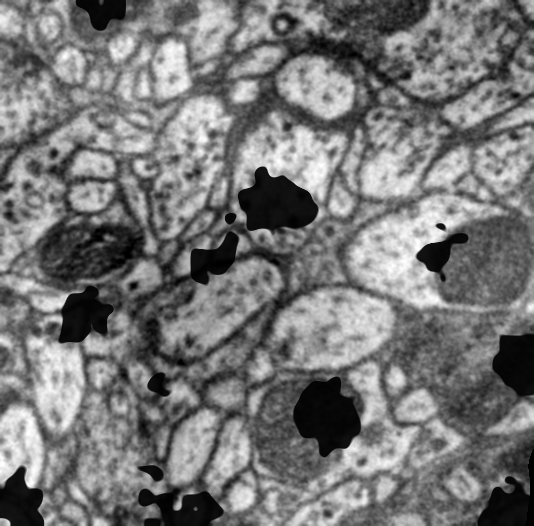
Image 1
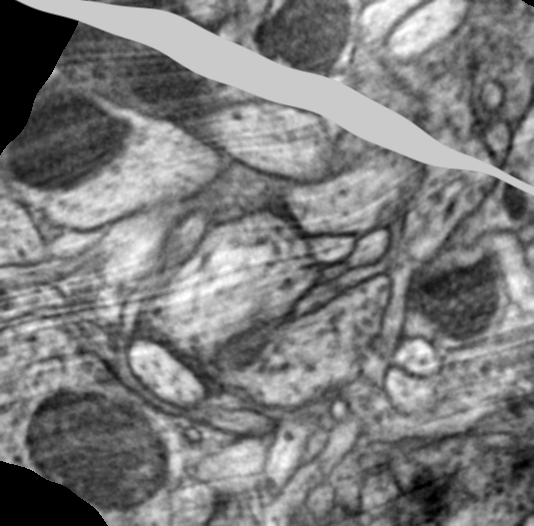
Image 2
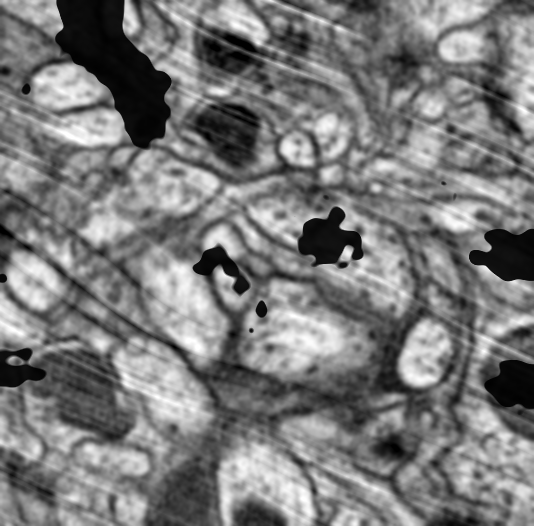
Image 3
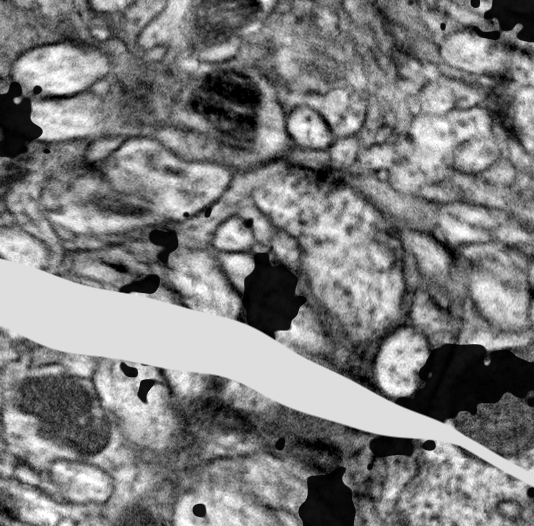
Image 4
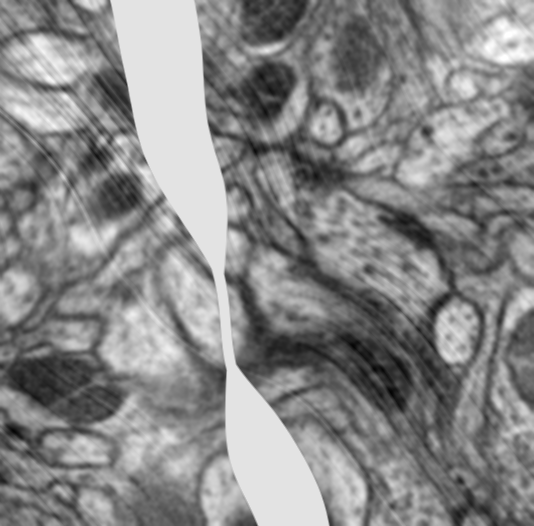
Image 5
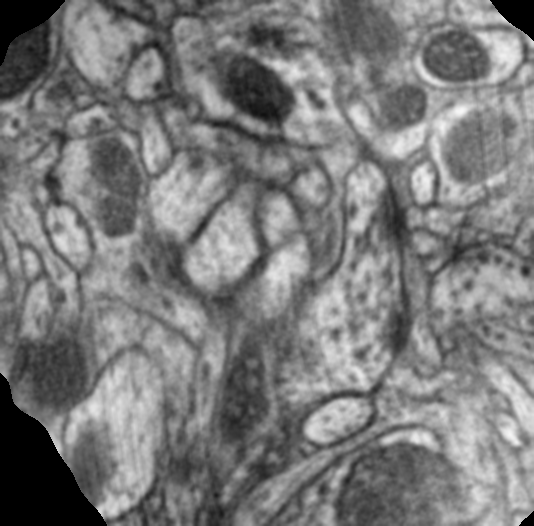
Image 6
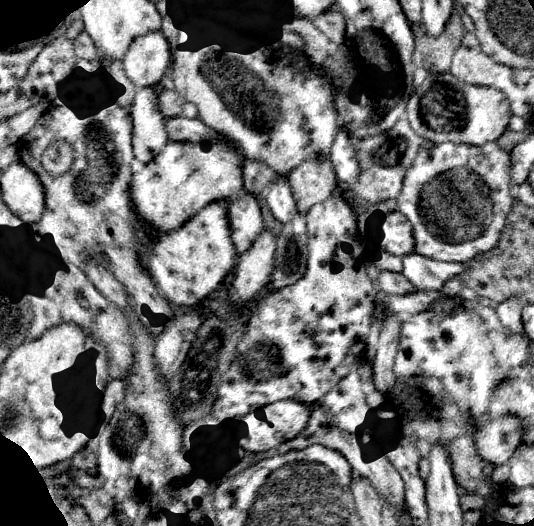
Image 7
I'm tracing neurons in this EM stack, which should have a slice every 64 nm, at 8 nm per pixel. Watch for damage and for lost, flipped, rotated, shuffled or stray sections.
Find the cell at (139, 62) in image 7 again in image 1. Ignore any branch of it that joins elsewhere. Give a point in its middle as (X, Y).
(191, 445)

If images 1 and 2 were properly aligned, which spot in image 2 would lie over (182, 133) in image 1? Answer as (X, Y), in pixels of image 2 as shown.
(312, 378)

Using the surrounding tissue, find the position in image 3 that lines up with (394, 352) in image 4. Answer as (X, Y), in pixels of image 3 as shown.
(417, 343)

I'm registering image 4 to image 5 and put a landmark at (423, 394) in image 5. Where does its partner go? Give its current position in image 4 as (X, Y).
(353, 462)

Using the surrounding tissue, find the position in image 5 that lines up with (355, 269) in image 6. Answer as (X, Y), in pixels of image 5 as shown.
(315, 225)

